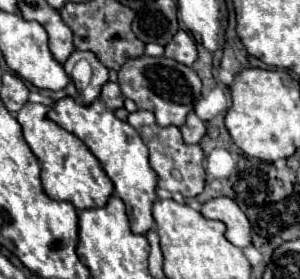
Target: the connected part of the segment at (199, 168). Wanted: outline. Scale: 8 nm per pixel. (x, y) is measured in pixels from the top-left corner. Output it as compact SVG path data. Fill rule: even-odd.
M136 110L128 116L128 124L136 128L136 132L142 136L144 144L150 150L150 166L158 176L158 188L166 188L168 192L180 192L184 198L198 196L204 190L204 152L198 144L184 144L180 128L168 126L160 128L148 110Z

